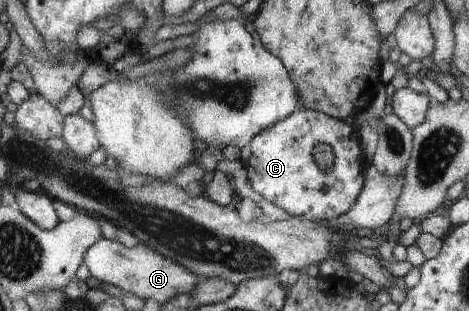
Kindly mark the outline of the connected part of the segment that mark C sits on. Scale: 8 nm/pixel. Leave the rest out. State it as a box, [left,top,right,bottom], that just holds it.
[243,107,368,221]

